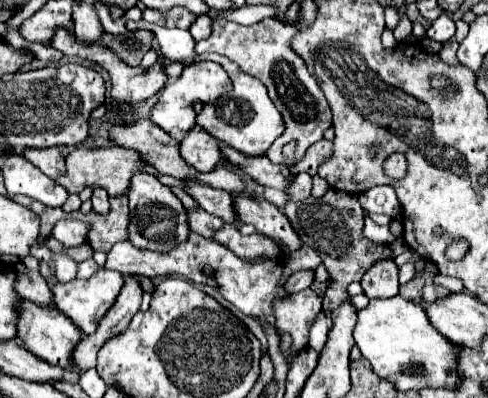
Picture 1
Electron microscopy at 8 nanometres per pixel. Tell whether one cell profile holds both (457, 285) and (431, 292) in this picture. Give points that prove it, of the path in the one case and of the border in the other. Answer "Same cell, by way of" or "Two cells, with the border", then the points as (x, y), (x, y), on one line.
Two cells, with the border (432, 282), (444, 286), (450, 293)

